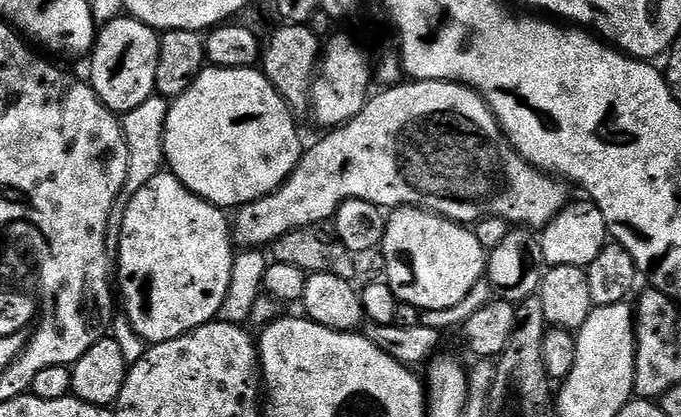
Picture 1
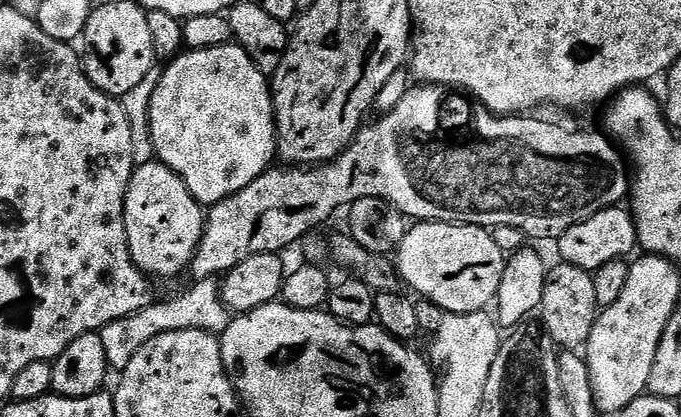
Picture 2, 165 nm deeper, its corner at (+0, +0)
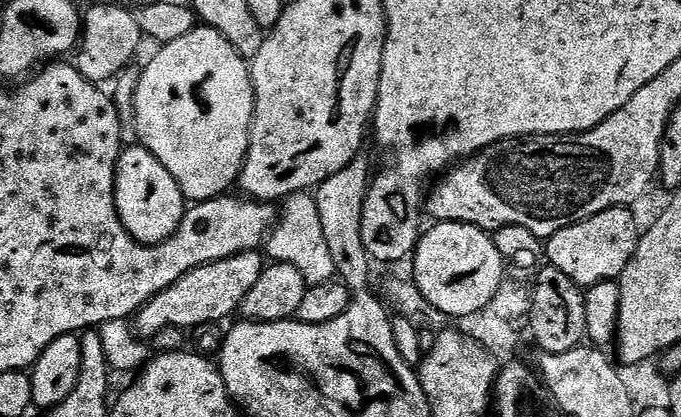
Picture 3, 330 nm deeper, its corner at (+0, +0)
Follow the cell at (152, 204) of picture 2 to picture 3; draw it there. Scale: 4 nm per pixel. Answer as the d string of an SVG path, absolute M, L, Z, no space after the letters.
M125 147L116 163L116 209L128 233L140 244L161 244L180 228L186 201L170 170L148 148L135 147Z

